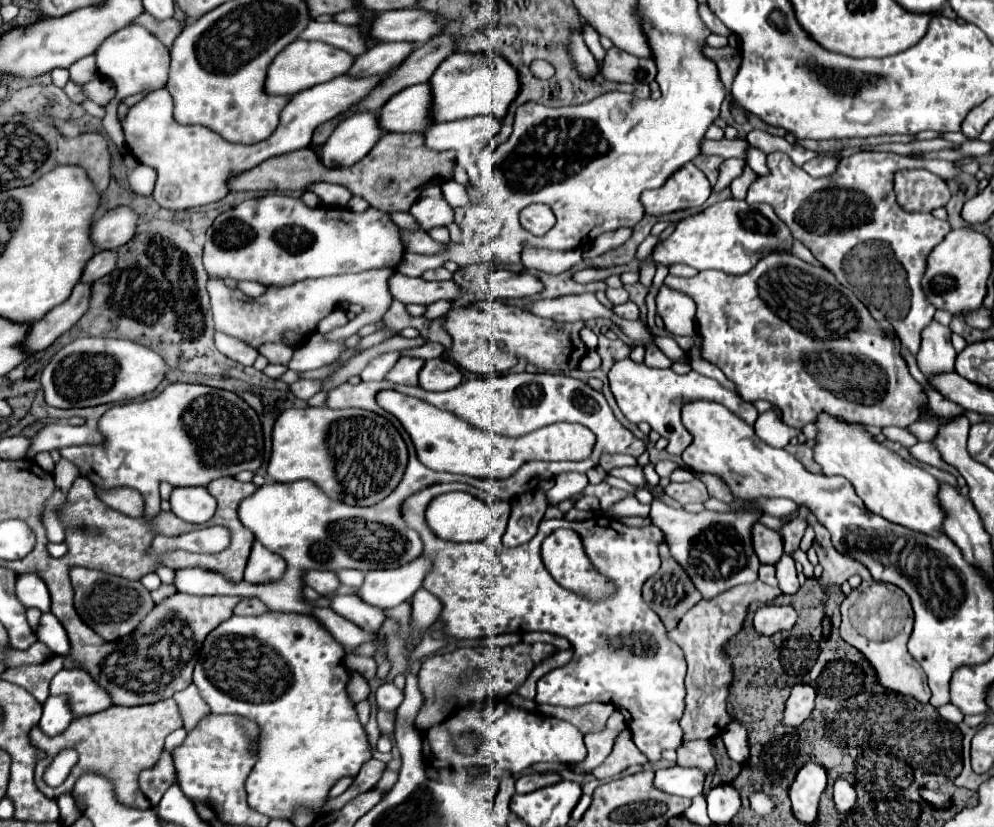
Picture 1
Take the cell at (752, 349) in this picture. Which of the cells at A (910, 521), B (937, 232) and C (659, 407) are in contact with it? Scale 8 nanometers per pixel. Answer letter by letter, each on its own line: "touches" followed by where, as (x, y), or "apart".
A: touches (838, 420)
B: touches (865, 305)
C: touches (742, 398)

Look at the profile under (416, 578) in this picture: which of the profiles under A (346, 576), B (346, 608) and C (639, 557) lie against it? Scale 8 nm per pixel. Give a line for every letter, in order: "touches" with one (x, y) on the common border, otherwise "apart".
A: touches (363, 581)
B: touches (368, 603)
C: touches (428, 568)

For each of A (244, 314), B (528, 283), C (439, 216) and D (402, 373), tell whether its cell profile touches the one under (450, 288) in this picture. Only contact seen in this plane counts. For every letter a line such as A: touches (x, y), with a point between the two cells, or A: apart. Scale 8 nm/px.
A: touches (387, 286)
B: apart
C: apart
D: apart

